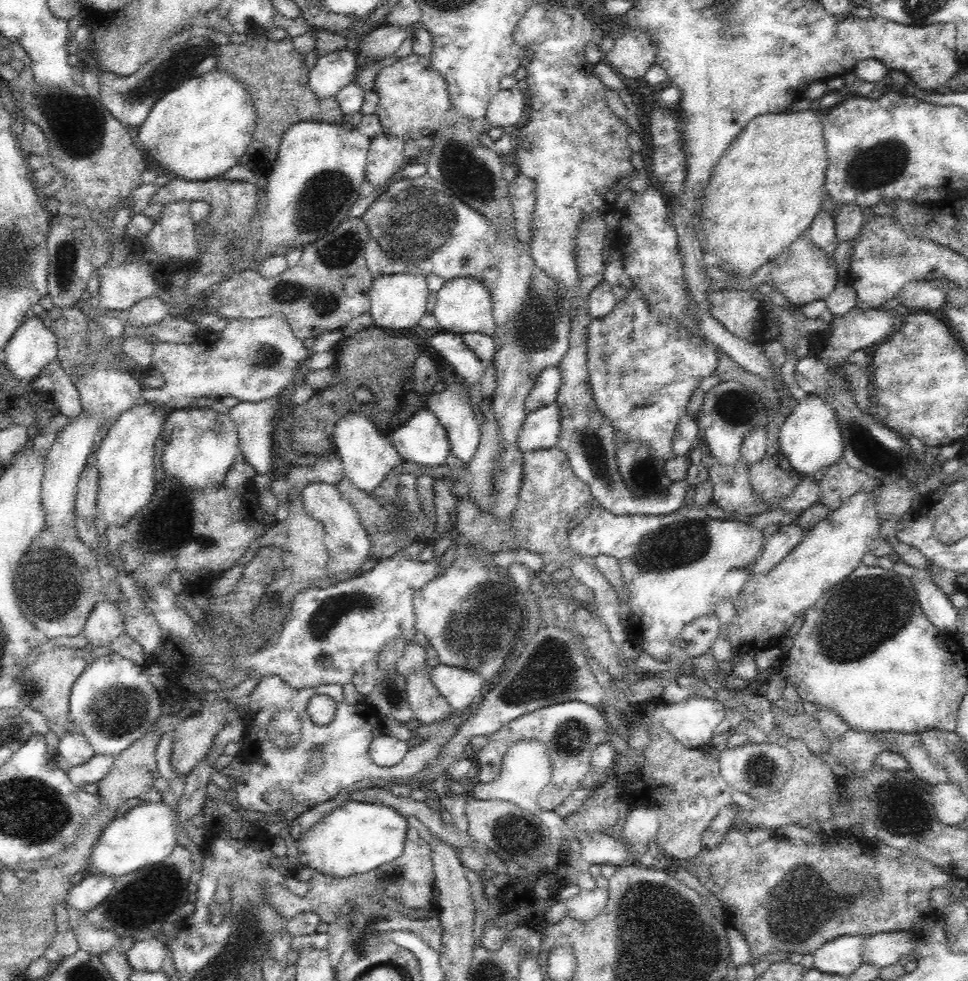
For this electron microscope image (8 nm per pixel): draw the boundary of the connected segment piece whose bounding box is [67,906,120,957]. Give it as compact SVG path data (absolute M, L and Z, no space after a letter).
M67 906L69 912L69 924L74 933L78 948L86 951L93 956L100 956L104 952L108 952L110 948L114 948L118 944L118 934L108 930L107 928L98 928L87 922L85 912Z

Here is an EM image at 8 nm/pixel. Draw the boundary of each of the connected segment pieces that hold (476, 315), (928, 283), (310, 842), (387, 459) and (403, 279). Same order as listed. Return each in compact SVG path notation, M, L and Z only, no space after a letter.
M470 276L445 281L437 292L436 298L438 301L431 313L442 328L452 330L452 332L481 332L491 337L494 336L497 324L492 314L492 296L482 281Z
M910 280L896 296L904 306L923 308L924 310L941 310L947 302L949 292L944 283L935 280Z
M350 800L302 832L296 850L302 866L338 878L354 876L370 872L384 862L398 858L404 848L407 830L406 817L402 813L380 804Z
M350 412L340 418L333 428L333 439L342 459L345 478L350 479L355 488L364 492L374 491L385 476L398 468L398 464L403 460L388 434L382 434L372 421L360 413Z
M399 272L374 279L372 288L369 290L369 313L372 315L374 324L382 328L394 328L394 330L418 325L420 317L427 313L425 308L429 292L425 276L412 276L408 272Z

